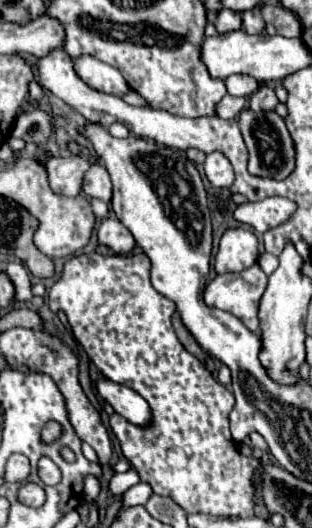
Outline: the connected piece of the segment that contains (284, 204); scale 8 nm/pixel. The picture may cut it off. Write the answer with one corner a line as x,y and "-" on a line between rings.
270,196
258,202
246,202
240,204
234,210
234,218
240,224
252,226
256,232
266,232
290,218
290,214
296,210
296,204
288,198

